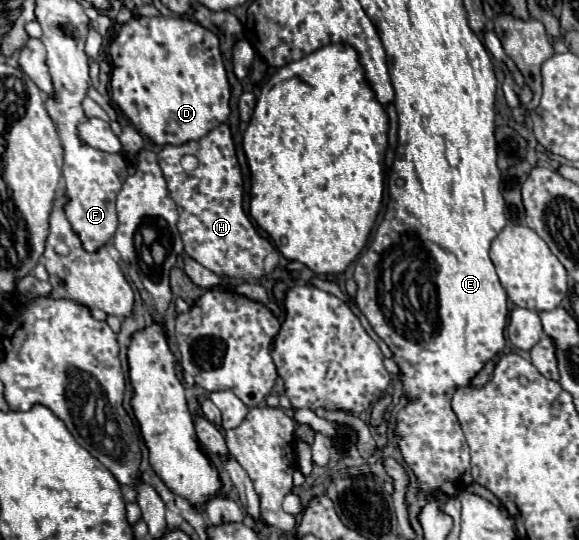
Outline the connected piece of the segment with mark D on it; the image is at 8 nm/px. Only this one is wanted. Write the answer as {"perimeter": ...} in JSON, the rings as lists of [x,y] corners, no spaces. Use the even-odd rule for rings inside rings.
{"perimeter":[[[140,17],[122,25],[110,45],[112,101],[126,113],[130,123],[158,145],[182,145],[204,137],[230,115],[230,85],[224,71],[218,37],[190,19]]]}

